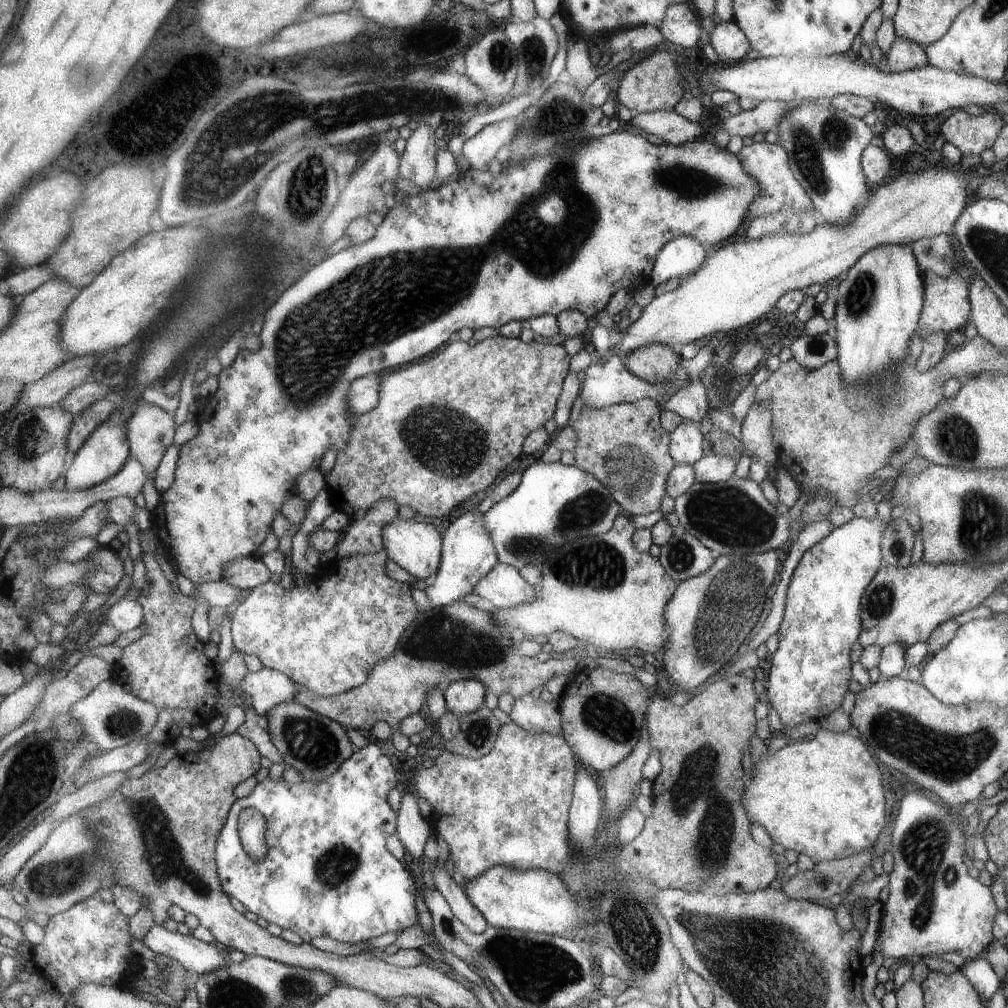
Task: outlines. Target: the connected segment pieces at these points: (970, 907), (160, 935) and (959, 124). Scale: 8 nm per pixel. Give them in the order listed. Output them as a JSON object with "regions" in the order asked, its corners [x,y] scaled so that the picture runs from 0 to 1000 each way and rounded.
{"regions":[[[[916,784],[900,786],[892,794],[883,835],[887,856],[881,867],[881,890],[875,895],[873,920],[866,941],[874,942],[877,952],[909,952],[925,945],[949,944],[957,953],[962,953],[971,949],[977,938],[983,937],[983,915],[989,901],[981,881],[959,867],[960,861],[955,857],[957,831],[953,822],[954,814],[950,803],[943,804],[939,798],[922,794]]],[[[152,918],[146,930],[147,938],[157,946],[176,951],[189,965],[199,968],[225,958],[228,953],[213,940],[190,928],[182,929],[160,918]]],[[[951,108],[945,111],[940,117],[938,117],[933,124],[933,133],[938,141],[945,143],[953,154],[973,153],[977,148],[983,147],[987,136],[993,131],[993,116],[984,112],[975,110],[972,114],[962,114],[957,108]]]]}

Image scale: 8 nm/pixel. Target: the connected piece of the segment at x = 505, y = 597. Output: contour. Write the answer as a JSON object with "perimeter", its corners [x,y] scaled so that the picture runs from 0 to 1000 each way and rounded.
{"perimeter":[[[497,558],[475,576],[470,589],[493,604],[514,602],[534,593],[533,583],[514,563]]]}

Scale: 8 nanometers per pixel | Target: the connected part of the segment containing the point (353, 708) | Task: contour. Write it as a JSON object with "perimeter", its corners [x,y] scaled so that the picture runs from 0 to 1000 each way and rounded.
{"perimeter":[[[461,596],[449,600],[439,600],[439,603],[425,603],[422,607],[417,607],[413,615],[400,628],[399,636],[392,649],[388,653],[376,657],[362,679],[329,691],[321,691],[305,682],[299,682],[294,694],[317,709],[337,716],[344,723],[370,724],[375,716],[382,715],[390,723],[392,722],[390,736],[394,736],[398,746],[404,746],[404,742],[408,740],[408,734],[396,720],[402,712],[410,707],[415,707],[422,697],[424,698],[425,688],[430,684],[441,683],[457,675],[477,676],[485,688],[488,688],[494,691],[504,687],[514,693],[519,689],[525,689],[531,683],[540,681],[549,671],[554,669],[563,671],[570,667],[572,657],[568,653],[537,657],[532,652],[520,651],[515,647],[514,640],[509,638],[507,632],[509,625],[505,625],[503,622],[497,622],[495,625],[487,613],[487,609],[483,609],[481,605],[475,605],[473,600],[469,601]]]}

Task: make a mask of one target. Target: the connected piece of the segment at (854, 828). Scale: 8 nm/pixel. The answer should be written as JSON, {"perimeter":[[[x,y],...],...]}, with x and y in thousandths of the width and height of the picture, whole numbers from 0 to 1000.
{"perimeter":[[[814,720],[809,730],[795,733],[788,730],[775,743],[760,748],[750,763],[747,762],[747,768],[737,792],[746,815],[757,819],[766,835],[803,849],[807,857],[837,852],[862,842],[878,817],[874,766],[857,736],[842,730],[842,726],[829,727]]]}

